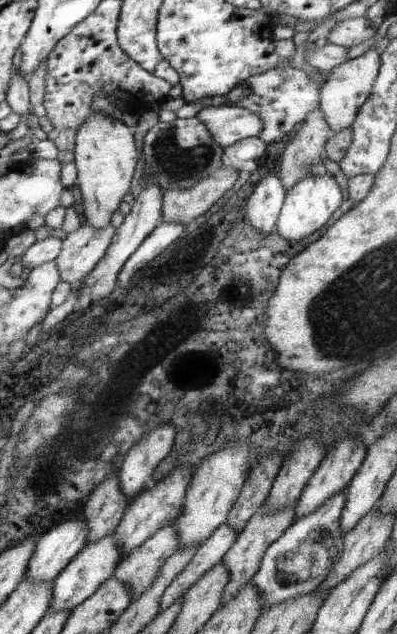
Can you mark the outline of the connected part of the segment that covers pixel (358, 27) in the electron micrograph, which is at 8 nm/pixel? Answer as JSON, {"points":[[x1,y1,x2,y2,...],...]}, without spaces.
{"points":[[366,16,345,18,331,30,330,43,344,48,354,48,376,36,376,32,378,27]]}

